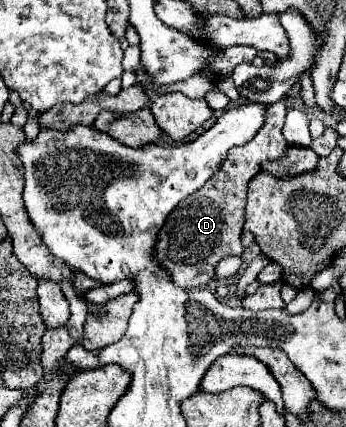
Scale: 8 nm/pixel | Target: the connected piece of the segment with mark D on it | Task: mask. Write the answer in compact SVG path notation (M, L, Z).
M286 97L268 107L266 123L256 137L240 147L232 147L222 169L206 181L196 193L182 199L166 219L166 225L158 233L154 245L154 259L164 265L170 279L182 289L206 287L214 279L214 269L222 257L242 255L244 247L240 241L244 225L244 205L248 181L260 171L262 161L280 159L286 153L286 139L282 137L282 125L286 117Z

